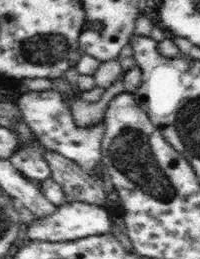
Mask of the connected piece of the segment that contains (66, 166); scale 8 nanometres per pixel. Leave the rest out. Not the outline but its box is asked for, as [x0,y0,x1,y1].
[41,146,108,208]

